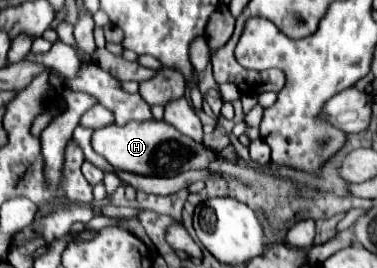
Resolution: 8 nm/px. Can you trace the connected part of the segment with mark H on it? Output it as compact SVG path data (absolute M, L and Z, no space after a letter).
M131 120L125 126L109 124L93 132L91 146L113 168L139 174L139 176L159 176L159 178L171 178L187 170L207 168L215 158L207 146L189 140L187 136L179 134L173 126L169 126L163 120L149 120L149 122Z

